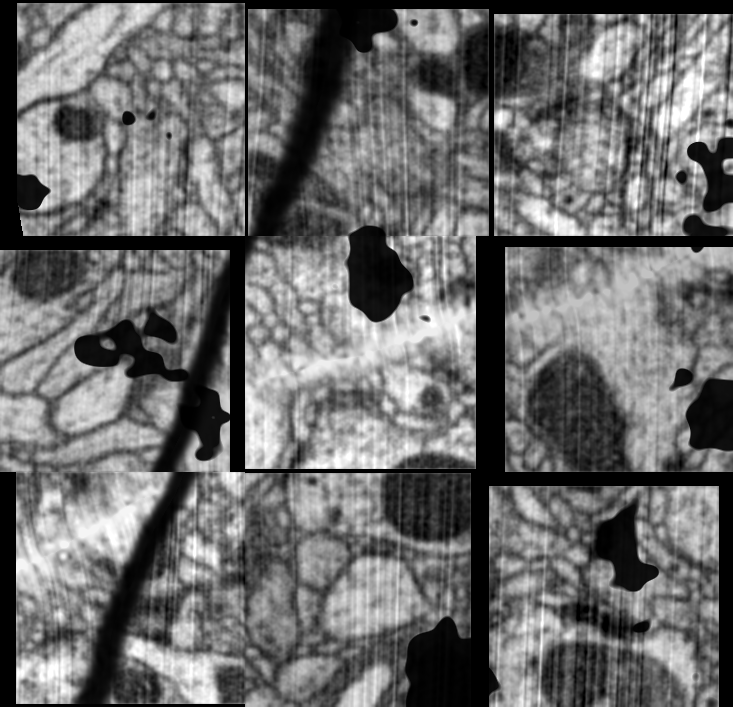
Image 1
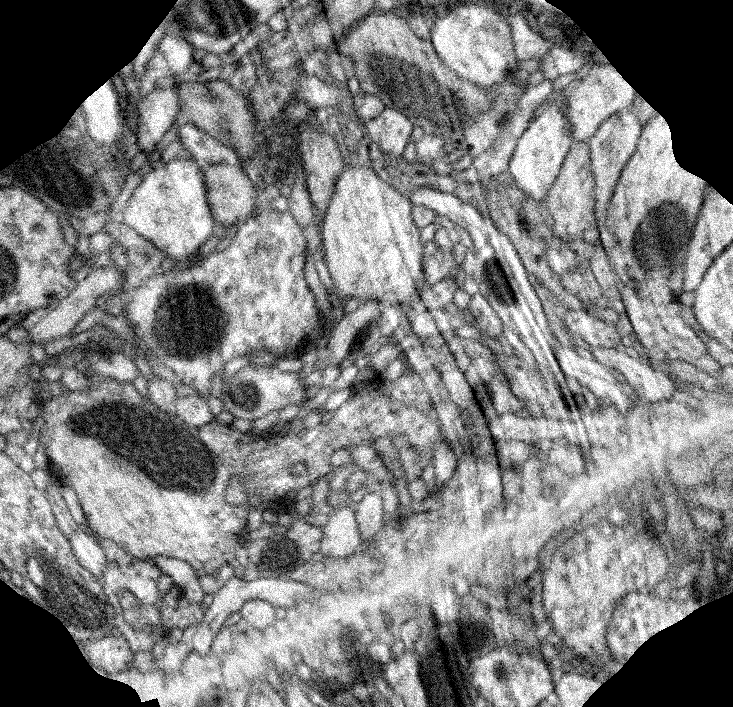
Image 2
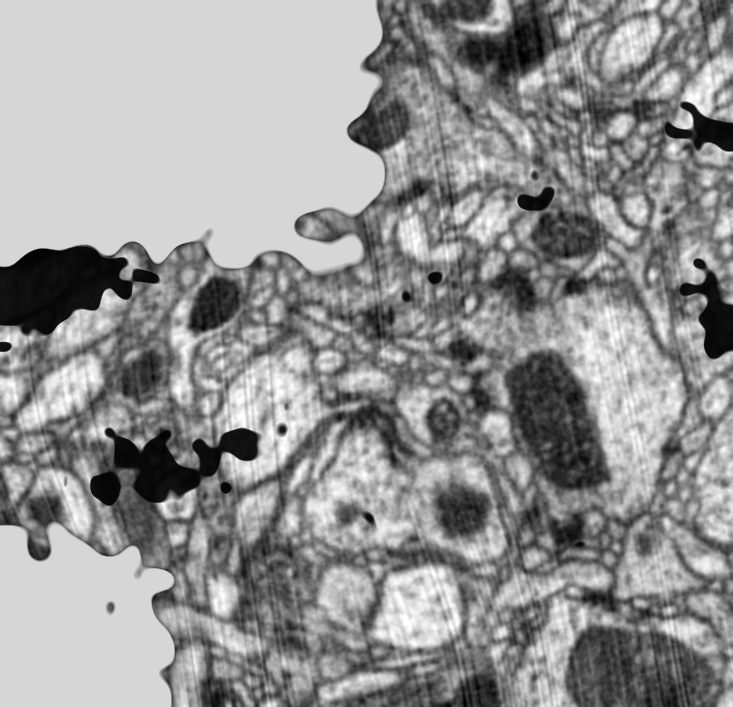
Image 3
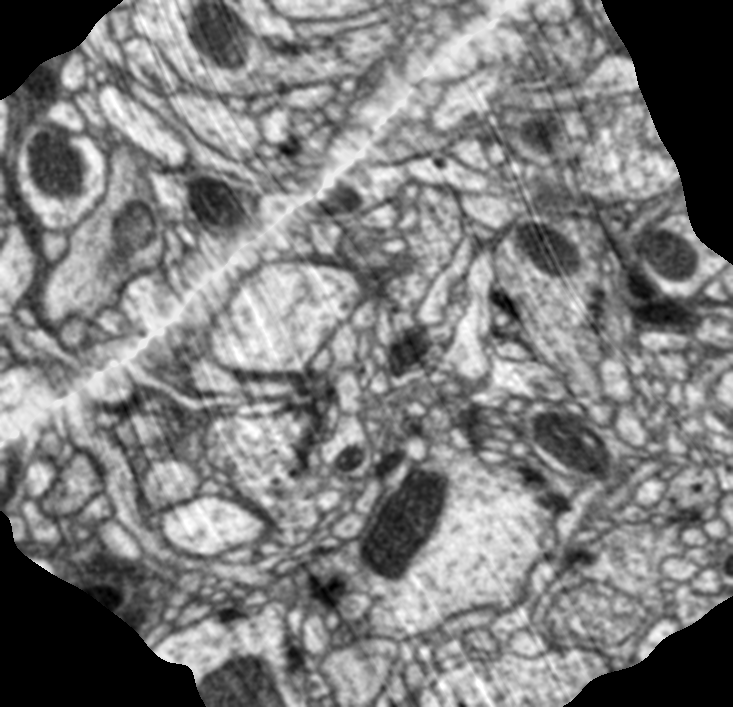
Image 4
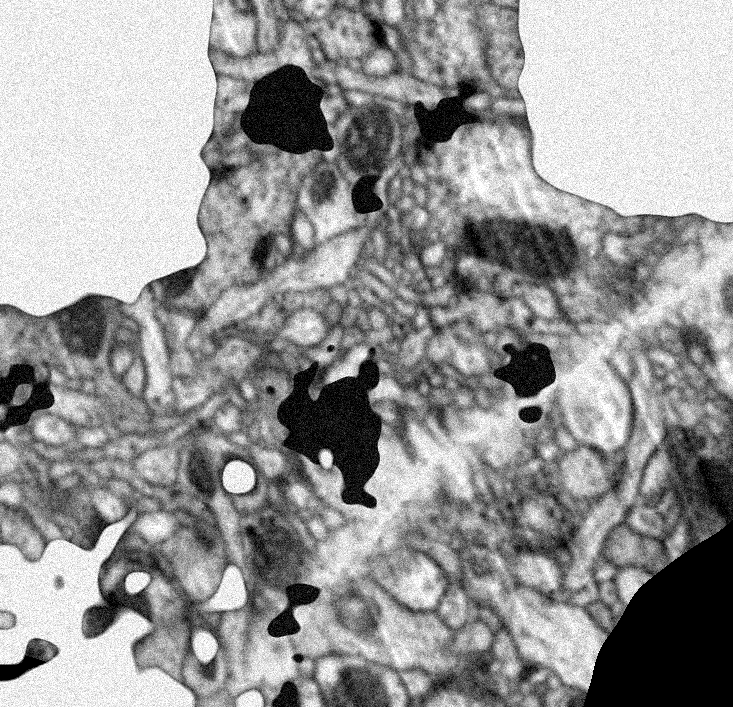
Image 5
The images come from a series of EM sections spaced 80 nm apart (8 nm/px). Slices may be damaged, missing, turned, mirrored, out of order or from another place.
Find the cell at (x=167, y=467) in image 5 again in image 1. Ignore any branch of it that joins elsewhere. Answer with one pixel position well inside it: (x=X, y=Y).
(x=189, y=218)

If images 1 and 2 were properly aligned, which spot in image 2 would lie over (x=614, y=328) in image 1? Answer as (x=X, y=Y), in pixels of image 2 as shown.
(x=198, y=536)

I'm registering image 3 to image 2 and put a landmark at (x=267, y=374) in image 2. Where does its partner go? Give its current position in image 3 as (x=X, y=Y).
(x=416, y=414)

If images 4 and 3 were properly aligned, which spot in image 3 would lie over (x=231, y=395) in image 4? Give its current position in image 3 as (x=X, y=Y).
(x=289, y=483)

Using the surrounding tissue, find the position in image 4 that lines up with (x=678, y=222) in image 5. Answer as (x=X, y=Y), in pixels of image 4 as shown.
(x=352, y=668)

